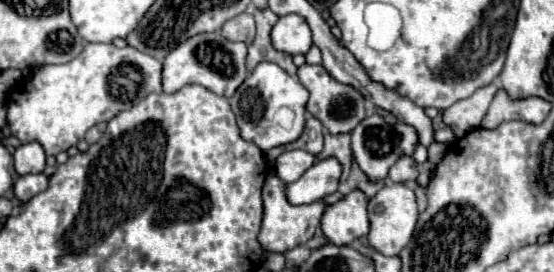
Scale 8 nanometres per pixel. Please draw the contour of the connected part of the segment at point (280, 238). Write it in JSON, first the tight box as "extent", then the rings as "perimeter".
{"extent":[258,175,326,255],"perimeter":[[[274,175],[266,177],[264,189],[262,189],[262,199],[264,199],[264,219],[262,219],[258,243],[262,245],[264,251],[274,251],[274,253],[282,253],[282,255],[314,237],[316,229],[320,227],[320,217],[326,209],[326,205],[322,201],[316,201],[310,205],[298,205],[298,207],[290,205],[284,195],[284,183]]]}

